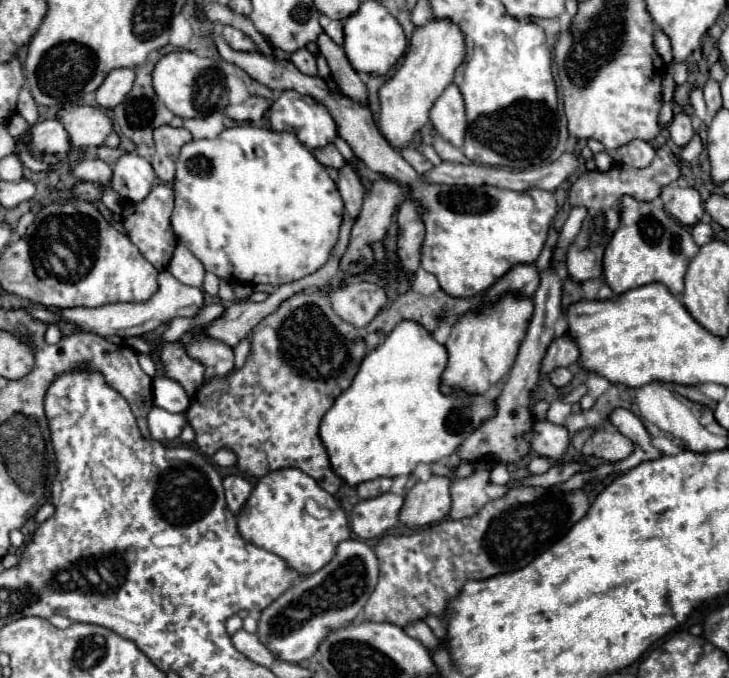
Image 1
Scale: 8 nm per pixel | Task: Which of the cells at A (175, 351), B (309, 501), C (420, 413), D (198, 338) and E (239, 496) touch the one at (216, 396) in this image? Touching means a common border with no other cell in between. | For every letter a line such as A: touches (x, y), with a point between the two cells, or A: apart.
A: touches (198, 389)
B: touches (304, 472)
C: touches (324, 415)
D: touches (218, 377)
E: touches (243, 475)

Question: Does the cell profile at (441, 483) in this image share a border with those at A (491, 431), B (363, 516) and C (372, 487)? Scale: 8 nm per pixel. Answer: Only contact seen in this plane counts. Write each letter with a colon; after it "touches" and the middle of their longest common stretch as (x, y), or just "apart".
A: apart
B: touches (400, 509)
C: apart

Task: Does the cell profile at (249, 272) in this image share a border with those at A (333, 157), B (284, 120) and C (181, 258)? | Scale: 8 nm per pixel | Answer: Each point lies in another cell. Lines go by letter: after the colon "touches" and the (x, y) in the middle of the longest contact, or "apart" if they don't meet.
A: touches (318, 160)
B: touches (295, 137)
C: touches (193, 254)

